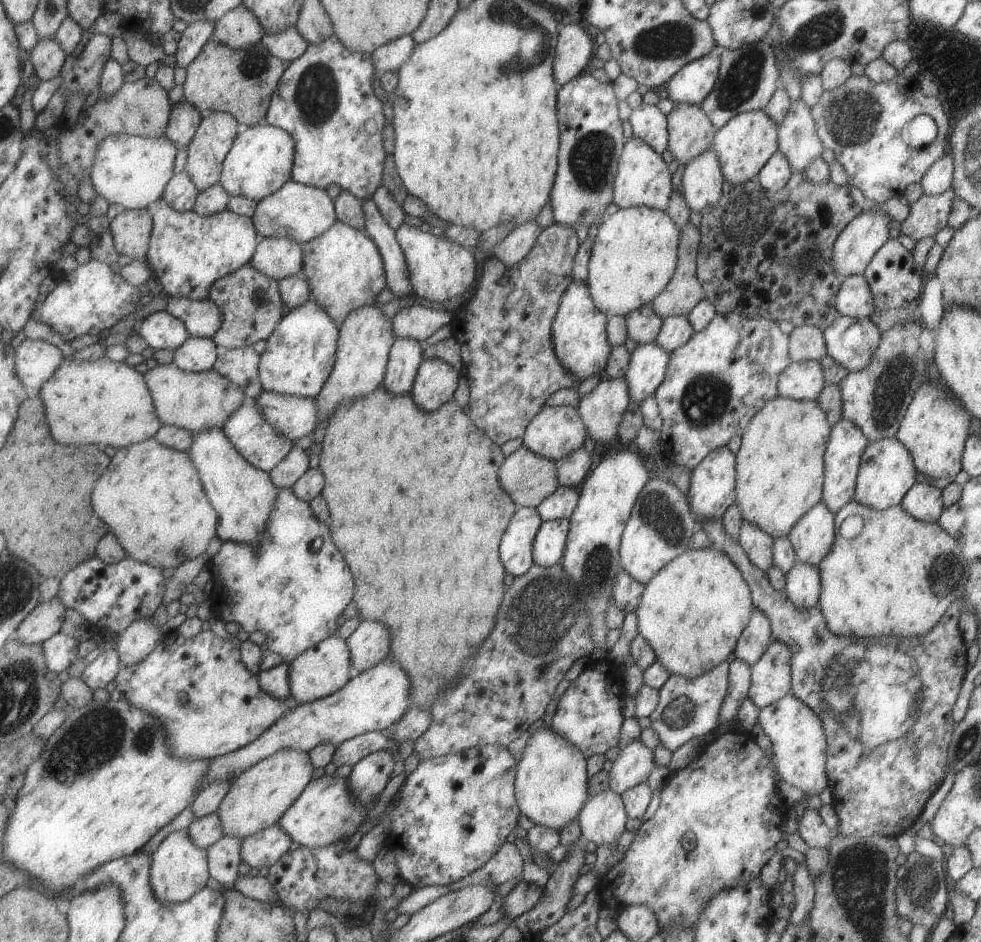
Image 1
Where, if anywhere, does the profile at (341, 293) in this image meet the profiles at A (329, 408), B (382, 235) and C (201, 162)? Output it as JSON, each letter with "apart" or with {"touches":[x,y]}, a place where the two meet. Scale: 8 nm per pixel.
{"A":{"touches":[354,309]},"B":{"touches":[378,254]},"C":"apart"}

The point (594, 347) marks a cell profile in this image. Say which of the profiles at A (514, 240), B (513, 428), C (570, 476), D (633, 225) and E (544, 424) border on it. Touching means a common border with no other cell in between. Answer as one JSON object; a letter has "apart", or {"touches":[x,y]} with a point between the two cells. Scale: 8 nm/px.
{"A":"apart","B":{"touches":[551,338]},"C":"apart","D":{"touches":[593,303]},"E":"apart"}

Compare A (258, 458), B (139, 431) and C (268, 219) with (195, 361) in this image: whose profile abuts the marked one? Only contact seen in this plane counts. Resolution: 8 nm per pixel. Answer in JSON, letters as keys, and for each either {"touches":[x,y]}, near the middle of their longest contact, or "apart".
{"A":"apart","B":"apart","C":"apart"}

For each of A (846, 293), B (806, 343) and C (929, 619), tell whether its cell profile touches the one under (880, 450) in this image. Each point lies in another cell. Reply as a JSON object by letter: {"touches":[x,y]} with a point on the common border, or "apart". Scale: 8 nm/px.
{"A":"apart","B":"apart","C":{"touches":[873,508]}}

